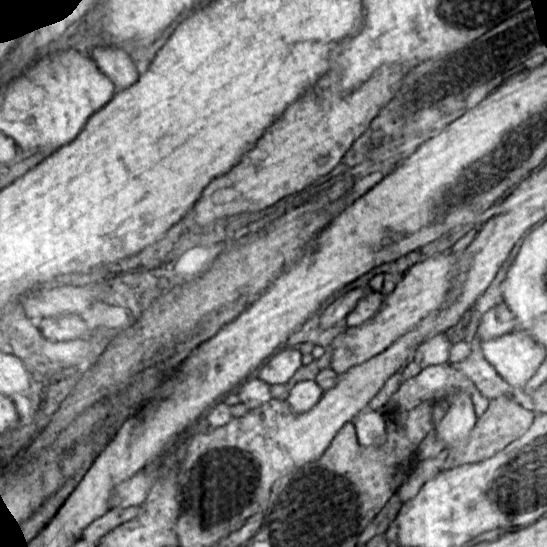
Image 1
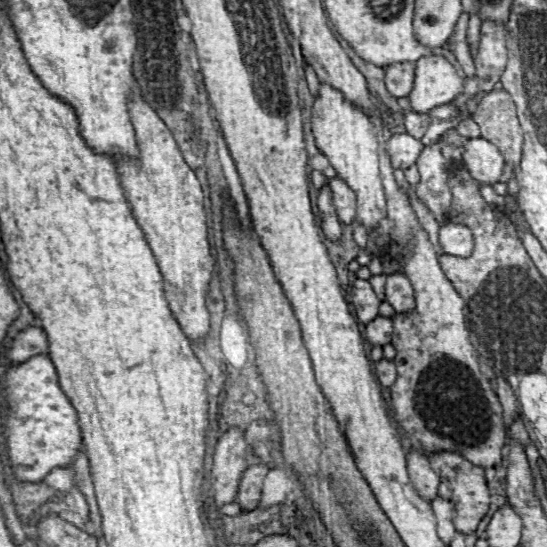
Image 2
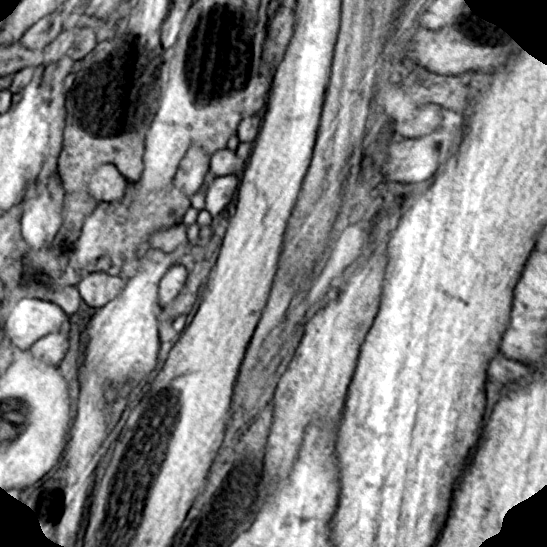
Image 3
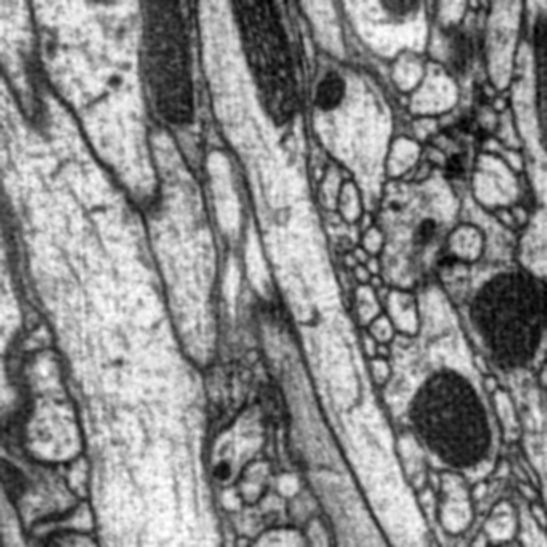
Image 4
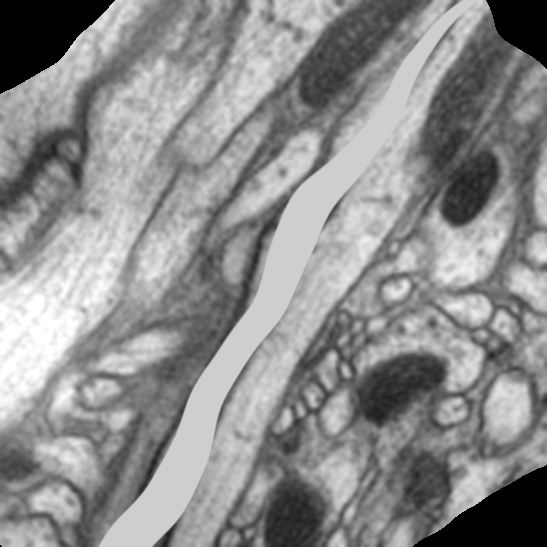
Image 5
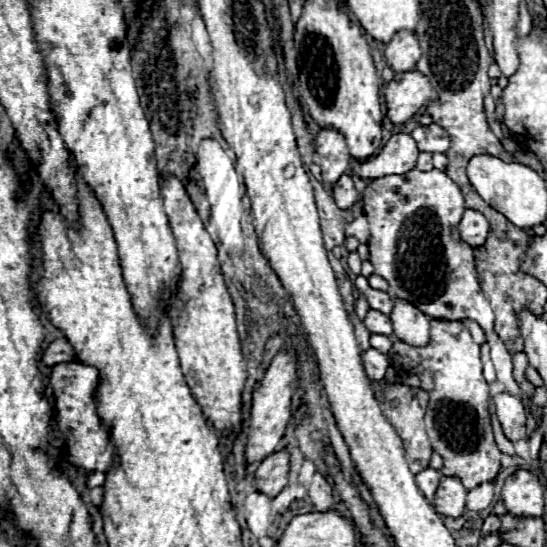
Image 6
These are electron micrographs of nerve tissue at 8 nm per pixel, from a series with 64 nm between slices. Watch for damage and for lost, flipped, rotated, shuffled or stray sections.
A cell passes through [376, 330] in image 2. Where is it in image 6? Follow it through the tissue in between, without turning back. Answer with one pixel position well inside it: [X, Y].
[378, 323]

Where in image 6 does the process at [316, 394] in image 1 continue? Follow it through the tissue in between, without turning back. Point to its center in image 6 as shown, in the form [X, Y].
[410, 324]

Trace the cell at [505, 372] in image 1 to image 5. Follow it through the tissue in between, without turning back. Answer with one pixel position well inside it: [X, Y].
[533, 287]

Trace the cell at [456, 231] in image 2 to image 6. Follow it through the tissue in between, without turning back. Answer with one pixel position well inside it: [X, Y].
[474, 228]

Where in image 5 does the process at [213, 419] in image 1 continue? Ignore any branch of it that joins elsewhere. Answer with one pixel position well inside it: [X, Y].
[285, 422]

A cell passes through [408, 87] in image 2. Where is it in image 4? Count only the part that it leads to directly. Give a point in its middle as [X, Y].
[407, 74]

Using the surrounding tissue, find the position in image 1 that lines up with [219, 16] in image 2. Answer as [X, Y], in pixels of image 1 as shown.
[493, 128]

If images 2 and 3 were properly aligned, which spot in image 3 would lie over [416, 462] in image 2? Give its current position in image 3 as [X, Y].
[282, 37]

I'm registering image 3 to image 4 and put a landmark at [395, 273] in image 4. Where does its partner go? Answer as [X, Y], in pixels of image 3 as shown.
[176, 200]

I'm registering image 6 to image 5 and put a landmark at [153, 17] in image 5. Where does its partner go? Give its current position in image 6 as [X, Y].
[11, 199]

